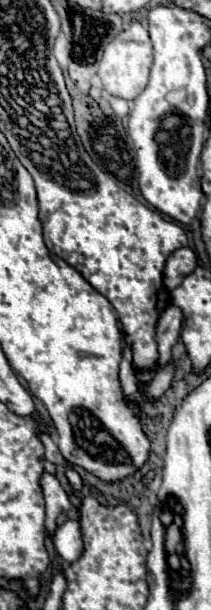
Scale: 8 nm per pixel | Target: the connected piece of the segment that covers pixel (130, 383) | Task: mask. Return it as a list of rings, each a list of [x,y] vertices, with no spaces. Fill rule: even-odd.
[[[127,345],[125,347],[125,357],[123,357],[123,363],[121,363],[121,383],[123,383],[123,393],[127,397],[135,395],[137,393],[137,379],[133,375],[133,365],[131,365],[131,347]]]

